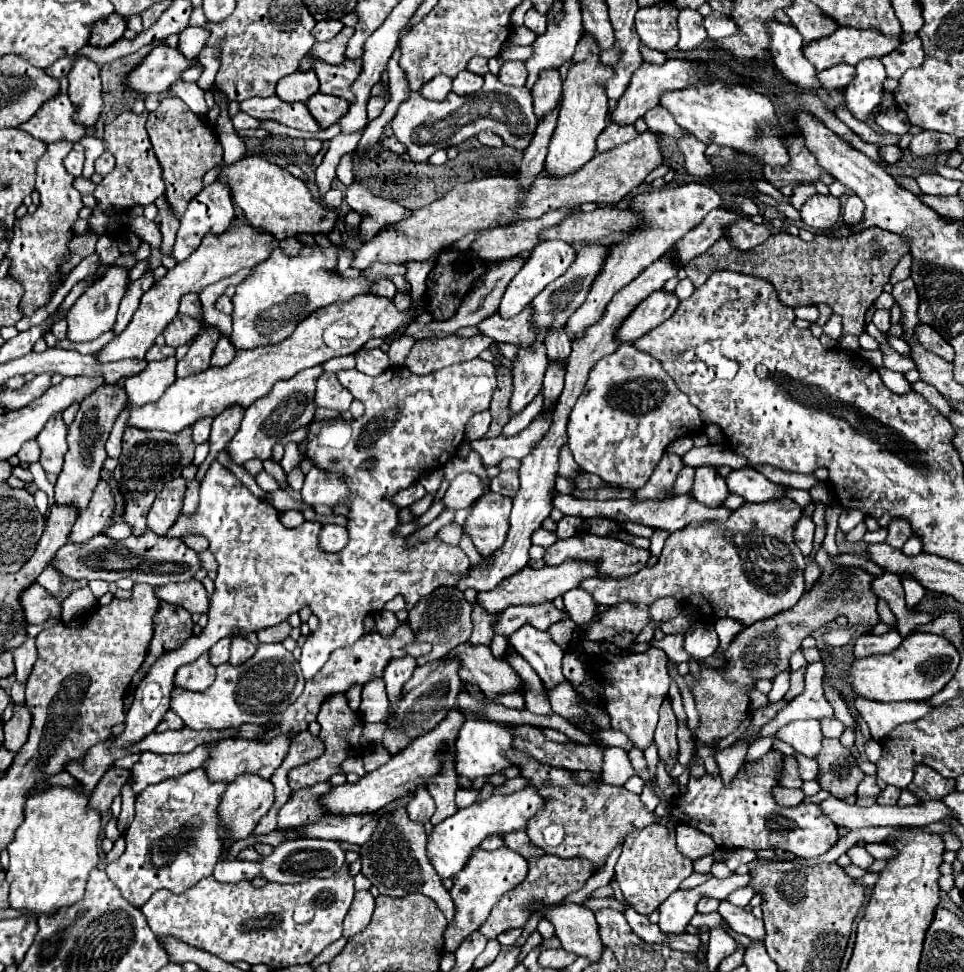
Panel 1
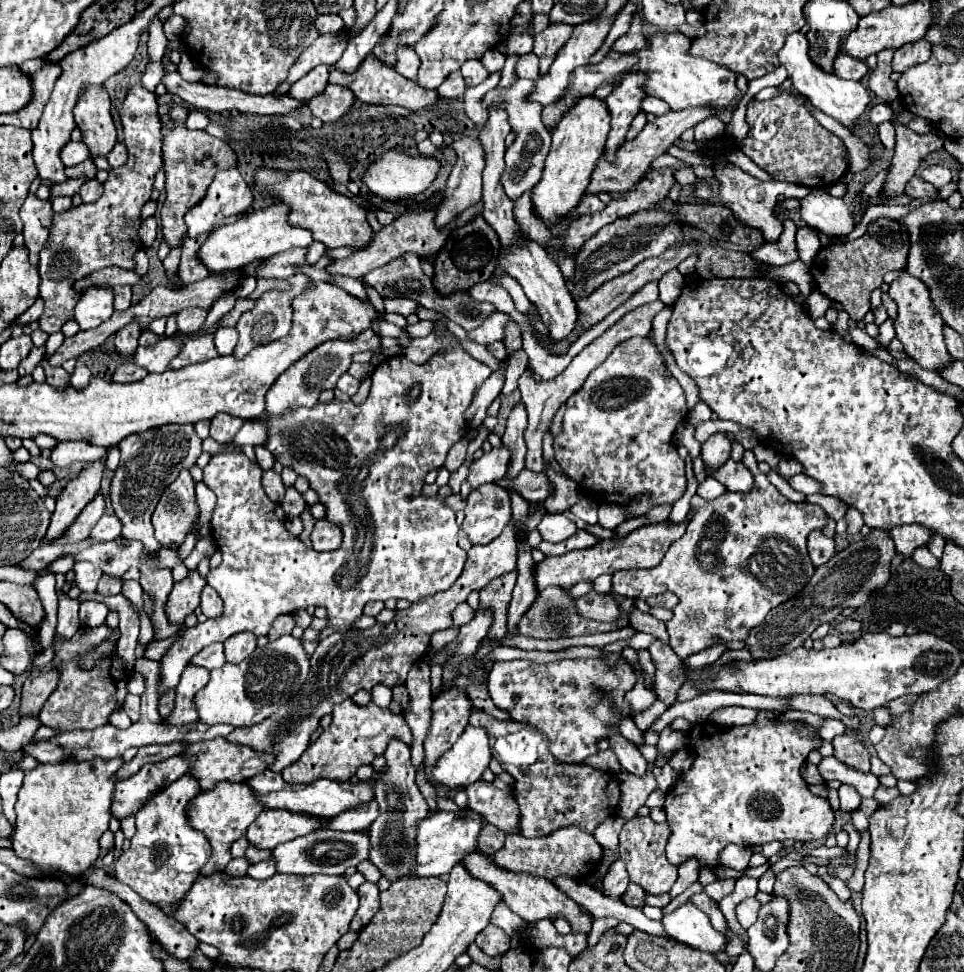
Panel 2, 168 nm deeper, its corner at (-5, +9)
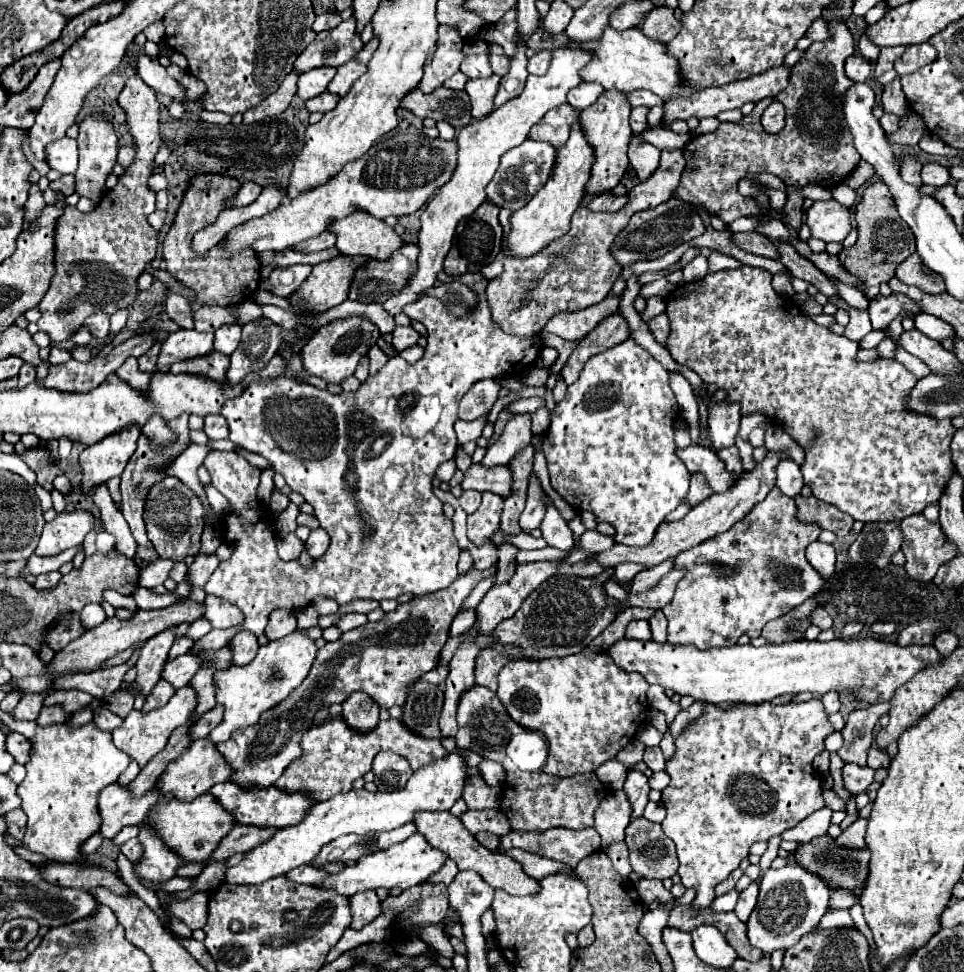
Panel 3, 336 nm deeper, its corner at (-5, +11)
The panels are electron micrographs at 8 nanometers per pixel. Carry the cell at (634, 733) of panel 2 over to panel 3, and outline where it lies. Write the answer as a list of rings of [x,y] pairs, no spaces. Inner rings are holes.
[[[648,725],[646,729],[642,729],[642,733],[638,733],[638,739],[648,745],[648,747],[656,747],[662,741],[662,733],[656,731],[652,725]]]

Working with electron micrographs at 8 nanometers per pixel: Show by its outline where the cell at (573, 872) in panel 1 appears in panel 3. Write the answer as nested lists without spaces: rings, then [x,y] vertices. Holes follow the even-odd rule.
[[[556,827],[556,829],[546,829],[544,833],[510,831],[500,839],[500,849],[506,851],[512,847],[520,847],[524,851],[548,859],[556,859],[574,869],[584,857],[600,849],[600,835],[592,827],[580,831]]]

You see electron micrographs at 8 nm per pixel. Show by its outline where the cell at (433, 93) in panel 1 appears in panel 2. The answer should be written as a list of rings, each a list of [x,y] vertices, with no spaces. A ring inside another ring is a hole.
[[[454,71],[452,75],[448,75],[448,79],[444,79],[444,83],[436,91],[440,97],[450,97],[450,99],[462,97],[466,91],[466,83],[464,83],[460,71]]]

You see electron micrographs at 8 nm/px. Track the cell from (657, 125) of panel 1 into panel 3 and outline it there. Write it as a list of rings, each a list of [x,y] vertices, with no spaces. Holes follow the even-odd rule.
[[[632,91],[626,95],[628,97],[628,103],[632,107],[638,107],[638,105],[646,105],[646,107],[654,107],[654,105],[662,105],[664,101],[660,101],[660,97],[656,97],[654,93],[648,93],[648,91]]]

